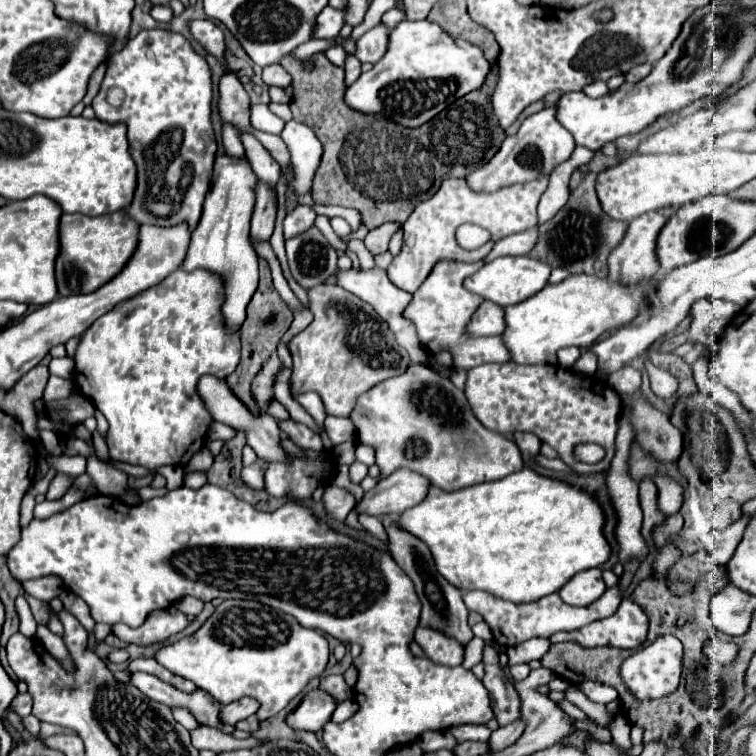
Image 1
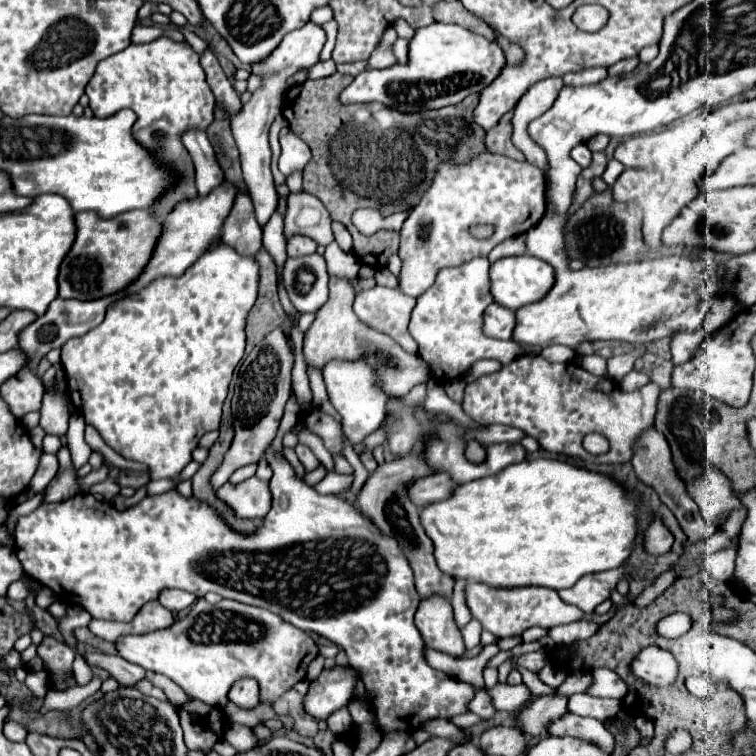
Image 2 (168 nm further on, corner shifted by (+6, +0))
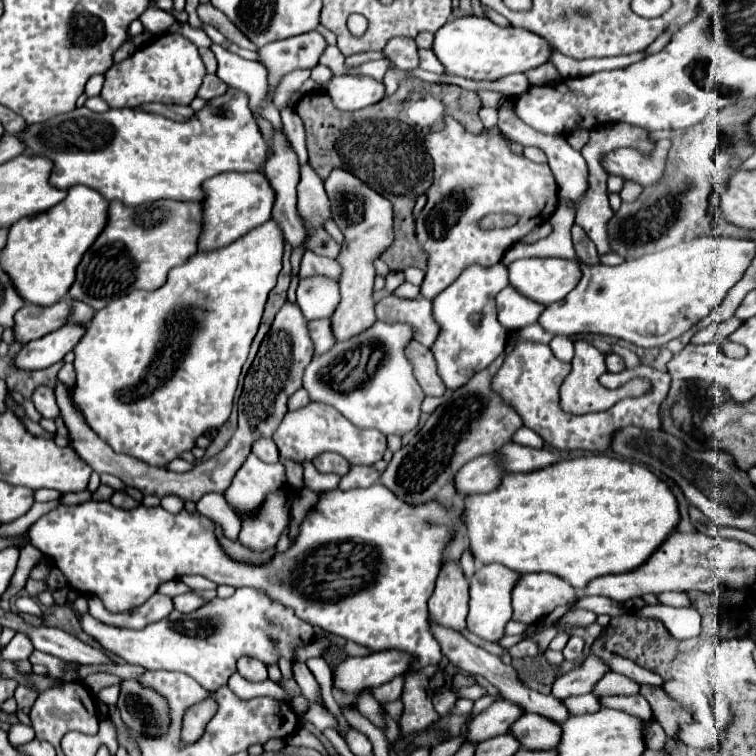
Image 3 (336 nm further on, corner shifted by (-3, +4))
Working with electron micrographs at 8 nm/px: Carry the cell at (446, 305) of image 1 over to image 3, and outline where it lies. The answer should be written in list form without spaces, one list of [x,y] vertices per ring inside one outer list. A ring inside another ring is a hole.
[[[497,262],[495,266],[487,268],[487,266],[479,266],[479,264],[471,264],[467,270],[463,270],[463,274],[459,274],[459,278],[447,286],[441,294],[437,294],[433,298],[433,318],[439,324],[439,338],[435,340],[435,344],[431,346],[431,352],[437,360],[437,370],[439,376],[443,380],[443,384],[451,390],[457,390],[459,386],[463,386],[473,374],[477,374],[479,370],[487,368],[499,354],[503,354],[505,350],[505,342],[507,342],[507,330],[499,324],[497,320],[497,308],[495,308],[495,296],[509,284],[507,280],[507,268]]]

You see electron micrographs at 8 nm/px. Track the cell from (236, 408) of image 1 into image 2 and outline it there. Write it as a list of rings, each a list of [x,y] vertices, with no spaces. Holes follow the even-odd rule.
[[[272,450],[266,452],[266,458],[268,458],[268,462],[270,462],[270,466],[274,470],[274,476],[270,480],[270,490],[272,490],[274,502],[272,502],[270,514],[262,522],[262,528],[258,528],[256,534],[252,534],[252,536],[242,536],[242,534],[234,532],[232,528],[228,528],[224,524],[224,520],[220,518],[220,514],[214,508],[210,508],[204,502],[198,502],[196,498],[182,498],[176,490],[170,490],[170,492],[154,496],[154,498],[144,498],[136,506],[132,506],[128,510],[122,510],[122,512],[116,510],[108,502],[98,502],[92,494],[80,492],[74,498],[68,498],[68,500],[58,502],[58,504],[40,504],[32,514],[22,516],[18,520],[18,526],[16,526],[16,556],[22,562],[24,572],[30,578],[34,578],[40,584],[48,586],[56,594],[56,598],[60,602],[64,602],[64,604],[66,602],[74,602],[74,604],[80,604],[80,606],[84,604],[84,608],[90,612],[92,618],[130,622],[130,618],[134,618],[134,614],[146,602],[156,600],[158,594],[160,594],[160,590],[164,590],[164,588],[188,590],[188,592],[196,594],[198,598],[204,596],[206,592],[216,592],[222,598],[230,598],[230,600],[238,600],[242,604],[250,604],[250,606],[260,606],[260,608],[272,610],[278,616],[282,616],[286,622],[298,626],[300,630],[304,630],[304,632],[316,632],[316,634],[328,638],[330,642],[338,644],[346,652],[346,656],[350,660],[350,666],[358,668],[358,672],[362,674],[362,682],[364,682],[366,690],[376,696],[374,702],[372,702],[372,706],[374,706],[374,712],[376,712],[376,724],[378,724],[378,728],[384,734],[388,734],[392,730],[414,732],[426,720],[432,720],[432,718],[446,718],[446,720],[450,720],[456,714],[464,714],[466,712],[466,702],[470,702],[470,698],[474,696],[474,688],[472,688],[472,684],[460,682],[460,680],[456,680],[456,678],[452,678],[452,676],[448,676],[444,672],[438,672],[438,670],[434,670],[434,668],[428,666],[428,662],[424,658],[424,650],[426,650],[424,640],[422,640],[418,628],[414,626],[414,614],[418,610],[420,596],[418,596],[418,592],[414,588],[414,574],[412,574],[410,562],[402,554],[402,548],[400,548],[398,540],[392,538],[392,536],[382,534],[374,526],[374,522],[370,518],[366,518],[360,512],[360,508],[356,508],[354,504],[350,504],[344,496],[338,496],[338,494],[322,496],[312,486],[308,486],[304,480],[298,480],[296,474],[294,474],[294,468],[288,464],[286,458],[274,454]]]

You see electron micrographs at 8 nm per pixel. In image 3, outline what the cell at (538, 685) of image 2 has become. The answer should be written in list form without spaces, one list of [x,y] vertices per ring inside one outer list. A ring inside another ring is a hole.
[[[467,628],[461,631],[461,634],[467,638],[471,643],[484,648],[485,650],[489,651],[490,653],[501,657],[503,654],[509,654],[509,649],[503,648],[495,643],[491,643],[489,641],[482,640],[478,636],[475,636],[471,633]]]

